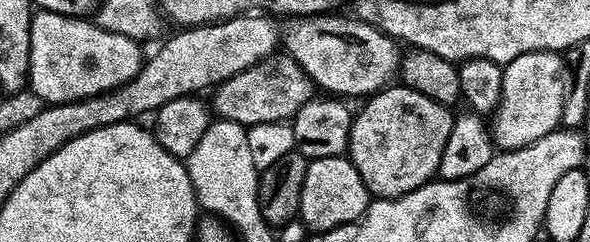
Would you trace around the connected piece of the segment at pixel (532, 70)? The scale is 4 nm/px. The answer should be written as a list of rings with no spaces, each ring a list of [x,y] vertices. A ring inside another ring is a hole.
[[[534,50],[506,63],[503,66],[499,107],[493,111],[489,122],[492,143],[500,151],[516,150],[560,129],[563,120],[563,99],[568,89],[565,62],[556,51]]]

